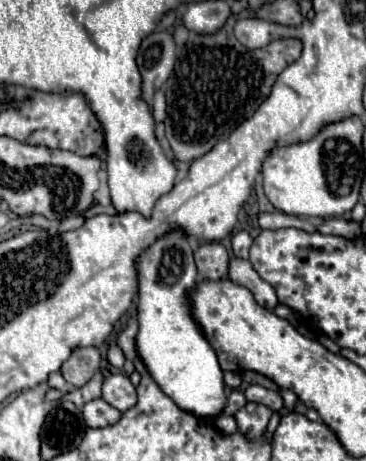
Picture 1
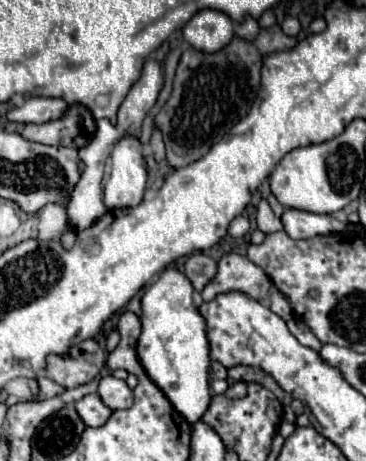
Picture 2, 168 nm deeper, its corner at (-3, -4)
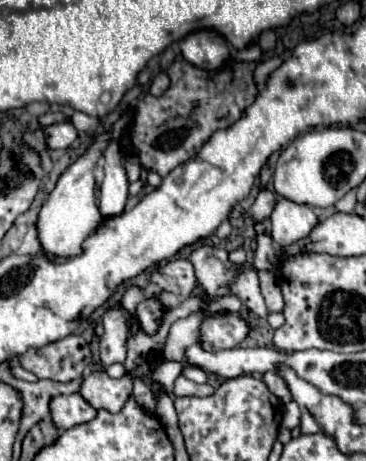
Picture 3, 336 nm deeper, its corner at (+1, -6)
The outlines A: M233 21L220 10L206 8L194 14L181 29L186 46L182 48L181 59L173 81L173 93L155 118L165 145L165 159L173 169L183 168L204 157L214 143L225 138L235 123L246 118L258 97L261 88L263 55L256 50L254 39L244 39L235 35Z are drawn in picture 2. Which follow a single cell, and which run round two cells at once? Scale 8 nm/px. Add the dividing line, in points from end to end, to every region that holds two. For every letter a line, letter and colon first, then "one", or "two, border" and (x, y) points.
A: two, border (234, 34), (229, 42), (216, 52), (203, 52), (191, 44), (186, 45)

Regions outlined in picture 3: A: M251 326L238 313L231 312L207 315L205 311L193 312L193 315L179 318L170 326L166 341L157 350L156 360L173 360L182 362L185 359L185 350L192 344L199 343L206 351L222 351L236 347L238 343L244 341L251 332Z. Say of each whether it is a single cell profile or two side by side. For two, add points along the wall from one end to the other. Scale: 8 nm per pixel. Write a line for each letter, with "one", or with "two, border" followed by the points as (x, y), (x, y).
A: two, border (207, 315), (198, 327), (199, 342)

